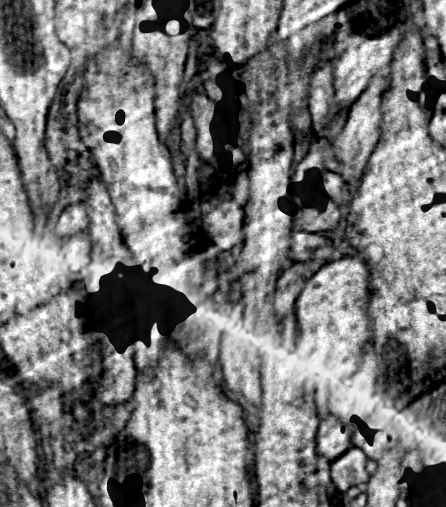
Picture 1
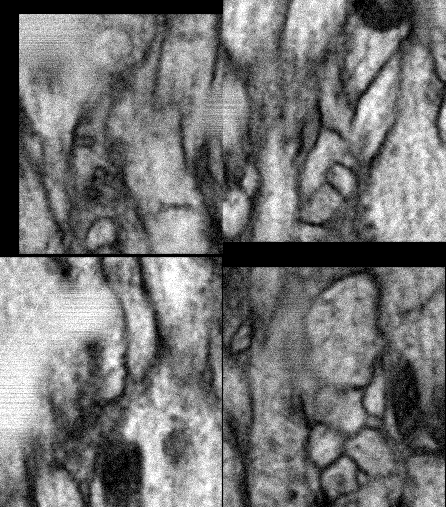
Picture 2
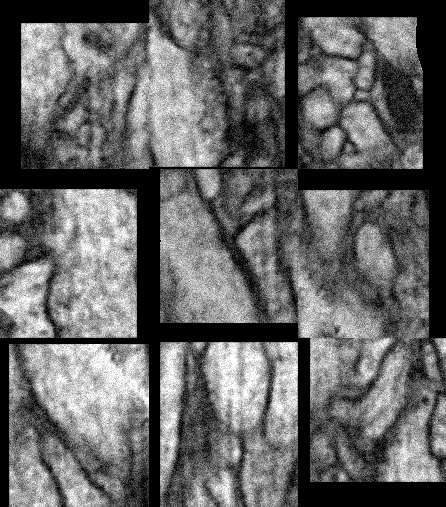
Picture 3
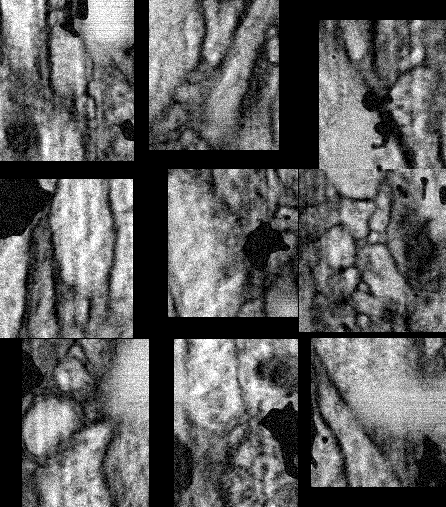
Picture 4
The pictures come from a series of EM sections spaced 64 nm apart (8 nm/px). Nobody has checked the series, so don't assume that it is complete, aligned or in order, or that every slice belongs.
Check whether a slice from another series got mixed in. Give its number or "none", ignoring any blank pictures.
none

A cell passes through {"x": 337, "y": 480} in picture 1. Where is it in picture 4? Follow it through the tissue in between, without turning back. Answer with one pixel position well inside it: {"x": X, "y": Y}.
{"x": 351, "y": 278}

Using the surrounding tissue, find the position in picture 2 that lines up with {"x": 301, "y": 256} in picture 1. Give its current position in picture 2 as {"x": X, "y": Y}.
{"x": 309, "y": 273}

